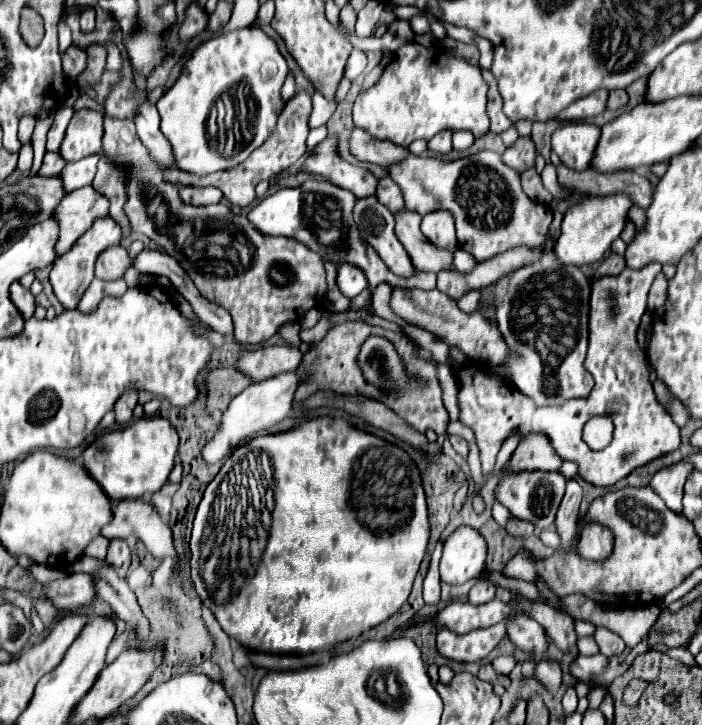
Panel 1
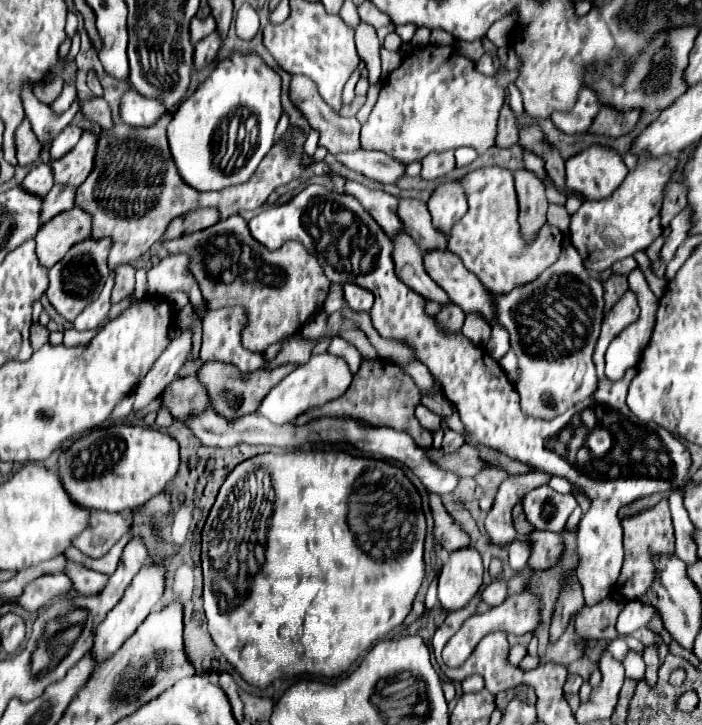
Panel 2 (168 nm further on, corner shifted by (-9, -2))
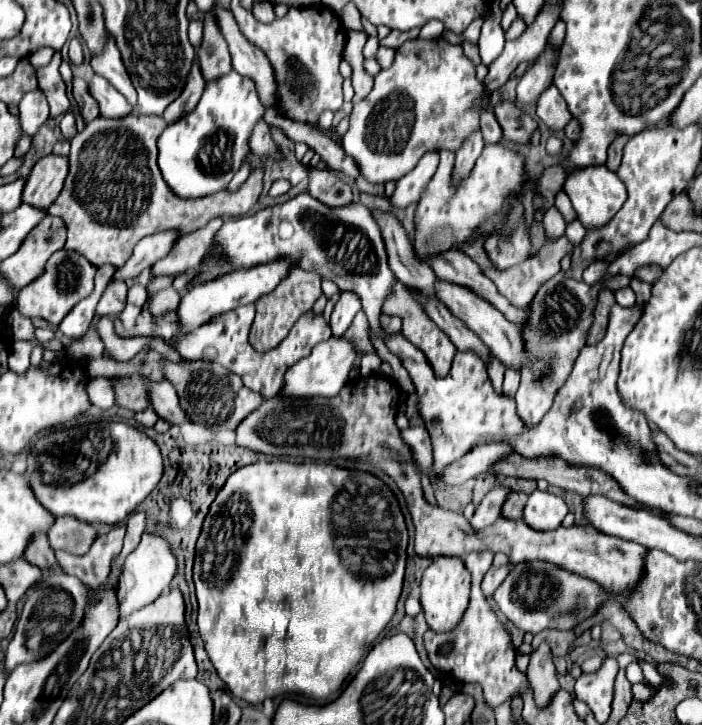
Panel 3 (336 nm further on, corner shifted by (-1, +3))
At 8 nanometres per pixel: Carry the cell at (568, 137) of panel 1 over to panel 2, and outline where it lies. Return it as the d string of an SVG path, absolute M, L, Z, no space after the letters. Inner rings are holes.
M590 146L566 162L566 186L584 200L604 200L626 178L622 156L610 148Z

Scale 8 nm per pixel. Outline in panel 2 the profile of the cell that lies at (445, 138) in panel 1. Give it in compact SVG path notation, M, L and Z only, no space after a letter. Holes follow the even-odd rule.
M448 150L448 154L428 154L422 162L422 180L436 180L440 176L446 176L454 168L454 152Z

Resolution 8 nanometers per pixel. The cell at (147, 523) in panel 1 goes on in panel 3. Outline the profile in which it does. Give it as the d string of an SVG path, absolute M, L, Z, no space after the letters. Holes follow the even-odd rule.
M56 517L56 523L48 531L50 547L64 549L72 555L84 555L96 541L96 535L94 525L76 521L76 517Z

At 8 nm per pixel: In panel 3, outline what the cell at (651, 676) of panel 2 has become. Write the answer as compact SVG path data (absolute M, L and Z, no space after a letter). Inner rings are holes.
M636 683L632 685L632 695L638 701L648 701L652 697L652 689L656 689L652 683Z

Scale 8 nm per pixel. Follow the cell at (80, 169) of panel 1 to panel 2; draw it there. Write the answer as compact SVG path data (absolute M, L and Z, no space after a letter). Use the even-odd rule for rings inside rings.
M54 186L46 198L42 200L42 208L40 208L40 226L46 224L48 220L52 220L56 214L66 212L72 208L72 194L76 190L68 190L68 186Z

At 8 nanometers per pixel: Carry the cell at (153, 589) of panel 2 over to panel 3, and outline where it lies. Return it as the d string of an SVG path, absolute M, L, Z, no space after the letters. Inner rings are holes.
M144 533L140 545L128 555L122 575L120 575L120 585L116 591L116 597L120 603L120 619L152 603L170 585L174 573L176 573L176 559L172 555L170 543L158 535Z

